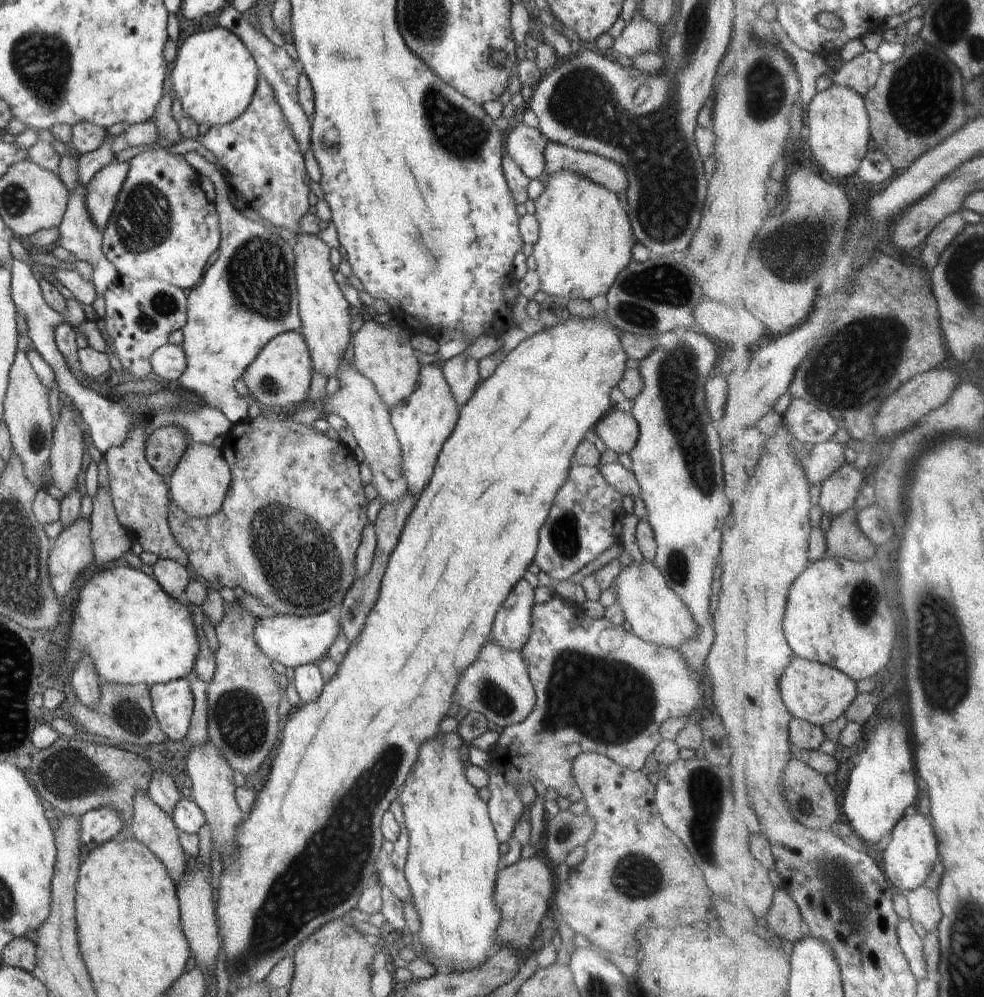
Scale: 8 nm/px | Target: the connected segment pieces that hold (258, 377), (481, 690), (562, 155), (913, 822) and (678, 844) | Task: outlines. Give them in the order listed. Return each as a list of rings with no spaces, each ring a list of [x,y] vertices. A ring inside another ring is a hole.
[[[296,331],[275,336],[248,365],[241,379],[254,400],[269,413],[294,406],[309,398],[313,362],[304,337]]]
[[[489,640],[474,664],[464,669],[456,687],[459,703],[469,711],[484,715],[488,721],[503,728],[521,723],[536,704],[536,695],[521,652],[509,651]]]
[[[548,141],[543,152],[545,167],[538,180],[545,184],[550,176],[560,171],[578,173],[613,193],[627,191],[627,174],[614,161],[600,155],[585,153],[572,147]]]
[[[918,812],[906,815],[900,820],[893,832],[893,839],[883,854],[885,872],[892,884],[902,892],[915,891],[926,885],[941,858],[940,842],[932,826],[932,820]]]
[[[598,753],[576,755],[571,773],[587,804],[586,813],[594,819],[595,829],[585,844],[586,856],[570,868],[568,878],[563,883],[556,884],[554,899],[562,920],[575,933],[586,936],[592,948],[606,955],[626,956],[635,956],[639,950],[639,942],[635,939],[638,927],[671,929],[693,925],[700,920],[714,924],[717,914],[712,906],[712,892],[706,888],[703,872],[694,864],[682,840],[678,840],[678,835],[661,821],[655,805],[655,786],[648,777],[642,771],[623,767]]]

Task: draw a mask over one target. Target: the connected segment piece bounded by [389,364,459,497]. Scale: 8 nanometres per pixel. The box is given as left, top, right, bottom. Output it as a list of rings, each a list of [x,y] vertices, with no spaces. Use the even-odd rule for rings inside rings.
[[[435,364],[422,365],[414,392],[404,402],[389,407],[389,413],[401,446],[407,490],[418,497],[430,482],[437,456],[459,419],[457,402],[452,396],[441,367]]]

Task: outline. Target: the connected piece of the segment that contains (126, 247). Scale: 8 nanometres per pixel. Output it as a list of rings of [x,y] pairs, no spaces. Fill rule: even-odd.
[[[159,142],[159,145],[161,148],[154,146],[128,161],[128,174],[104,229],[101,249],[120,277],[158,279],[188,292],[200,282],[208,258],[219,248],[219,216],[202,192],[195,168],[182,155],[168,154],[165,144]]]

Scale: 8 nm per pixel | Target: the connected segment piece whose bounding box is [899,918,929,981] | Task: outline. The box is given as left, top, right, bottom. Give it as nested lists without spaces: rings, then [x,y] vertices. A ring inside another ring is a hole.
[[[912,918],[901,919],[899,937],[903,951],[907,953],[908,960],[911,961],[912,970],[916,973],[916,976],[919,977],[920,981],[929,978],[925,938],[918,934]]]

